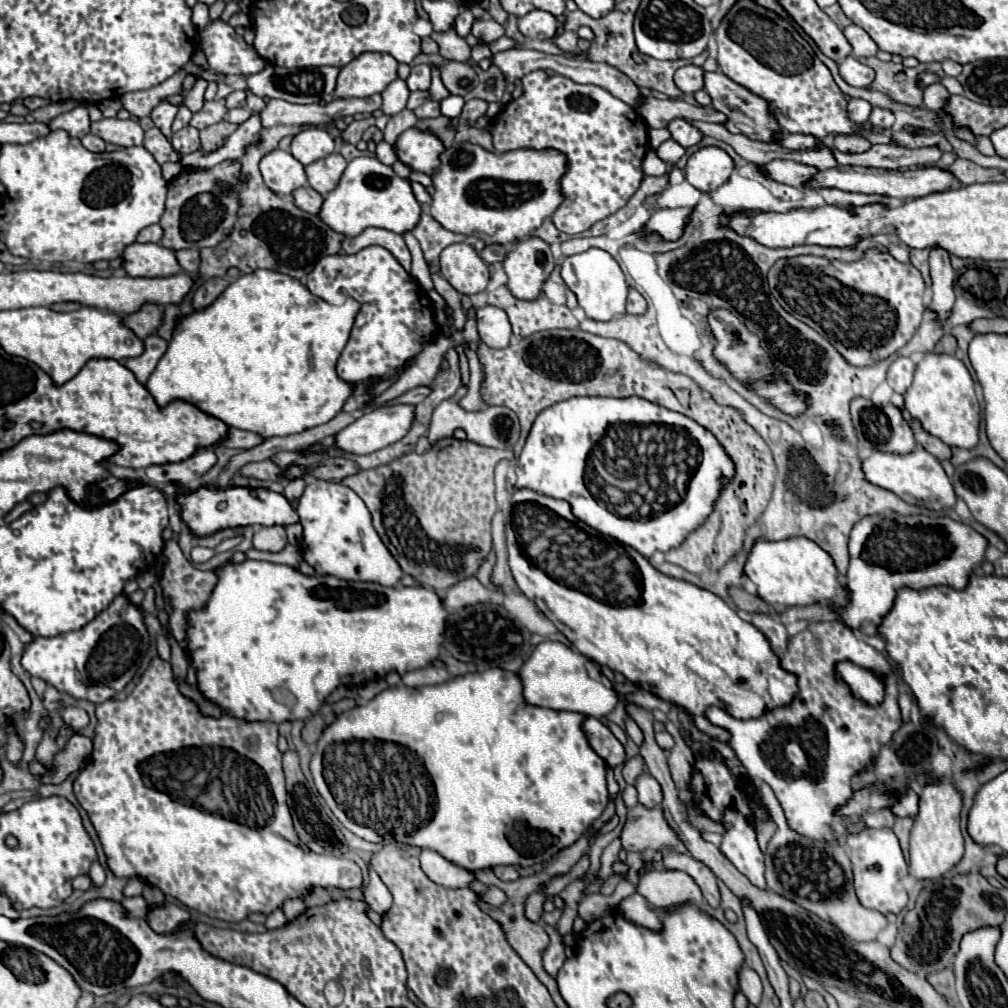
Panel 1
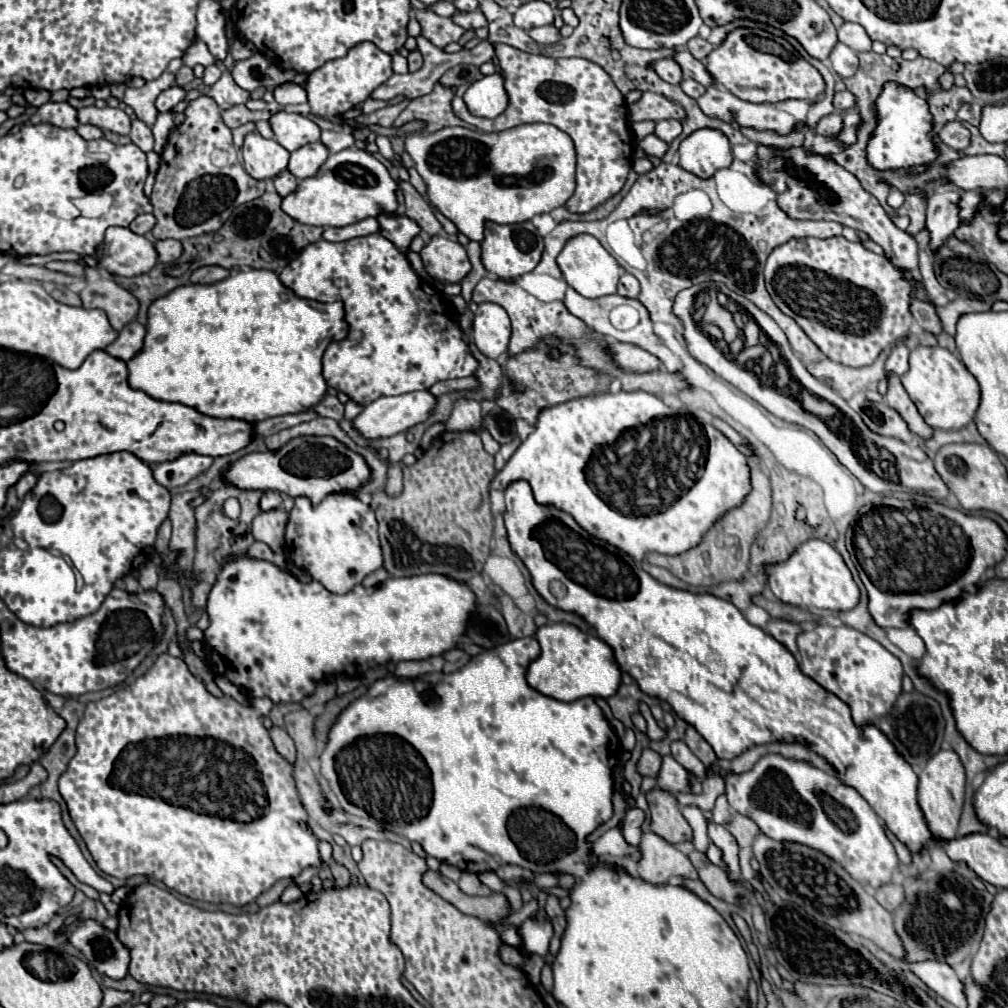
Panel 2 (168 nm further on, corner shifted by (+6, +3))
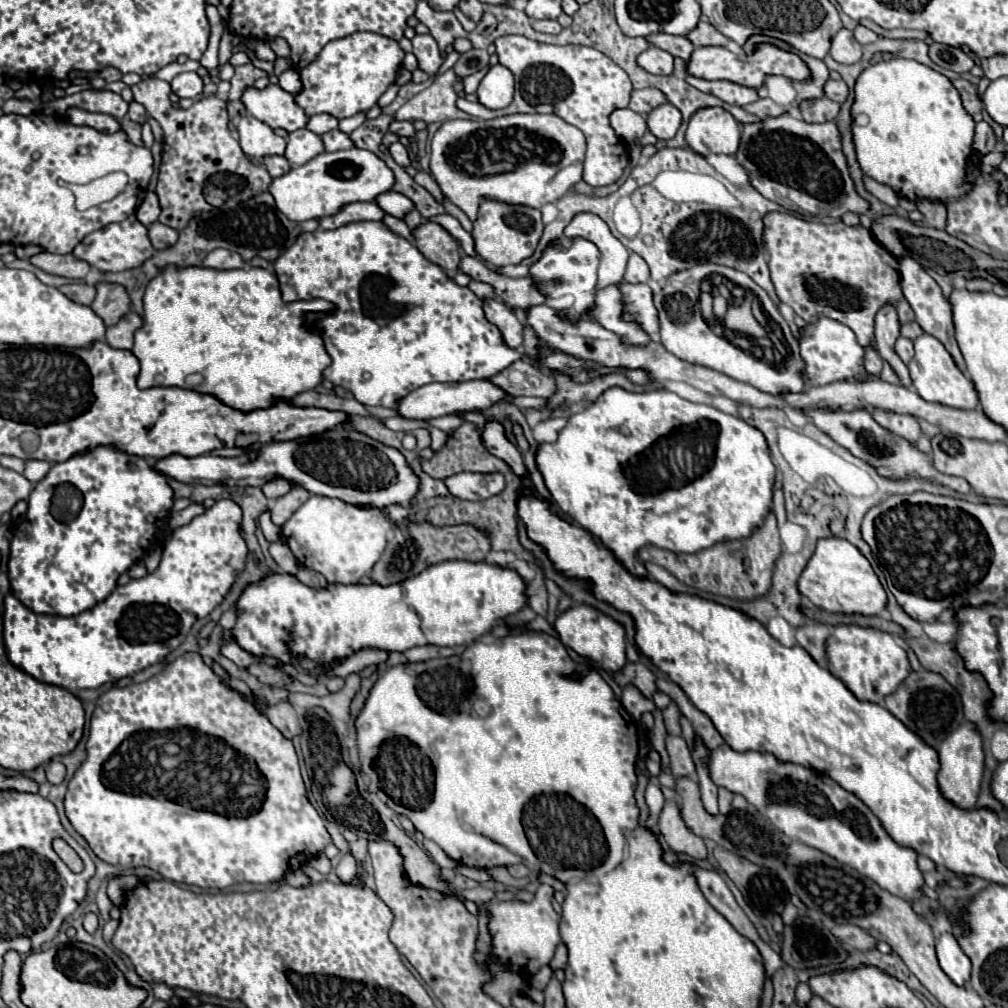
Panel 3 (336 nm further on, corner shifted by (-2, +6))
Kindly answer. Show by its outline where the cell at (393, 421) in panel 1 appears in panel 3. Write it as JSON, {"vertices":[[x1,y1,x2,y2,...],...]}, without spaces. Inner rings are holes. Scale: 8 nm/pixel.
{"vertices":[[487,379,465,381,465,383,429,383,425,387,419,387,417,391,411,391,409,395,401,397,397,401,395,409,397,409,399,417,429,421,429,419,437,419,437,417,443,417,443,415,451,415,451,413,487,409,495,401,501,401,503,397,505,397,505,393,499,387,495,387,493,383,489,383]]}

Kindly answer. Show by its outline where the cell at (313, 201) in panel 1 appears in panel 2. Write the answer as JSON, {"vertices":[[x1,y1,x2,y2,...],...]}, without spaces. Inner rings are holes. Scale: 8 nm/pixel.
{"vertices":[[283,170,277,176,273,176,273,186,279,196,285,196,285,194,289,194,289,190,293,190,293,186,297,186,297,178,293,178,293,174,289,174,289,170]]}

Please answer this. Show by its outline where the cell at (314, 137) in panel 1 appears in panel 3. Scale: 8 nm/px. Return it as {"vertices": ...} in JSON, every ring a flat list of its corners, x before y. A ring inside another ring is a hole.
{"vertices":[[269,85,263,91,249,87,245,89,241,101,253,117,273,129,281,127,287,133,293,133,307,127,309,117,305,115,305,111,301,111,301,107,297,107,295,97,283,91,279,85]]}

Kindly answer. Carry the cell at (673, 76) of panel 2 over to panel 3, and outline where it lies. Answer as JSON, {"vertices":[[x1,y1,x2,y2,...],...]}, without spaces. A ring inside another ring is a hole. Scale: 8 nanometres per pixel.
{"vertices":[[649,47,637,57,637,65,653,75,671,75,673,73,673,55,661,51,659,47]]}

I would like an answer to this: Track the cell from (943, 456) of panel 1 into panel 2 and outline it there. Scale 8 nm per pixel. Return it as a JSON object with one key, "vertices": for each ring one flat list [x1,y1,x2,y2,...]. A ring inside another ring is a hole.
{"vertices":[[887,372,887,382,889,382,889,390,885,394,885,402,903,416,903,420,907,422,907,426,909,426,911,432,915,432,921,438,929,438,933,430,931,430,929,424,925,424,925,420,917,412,915,404,911,402,909,394,903,388,899,376,893,374,893,372]]}

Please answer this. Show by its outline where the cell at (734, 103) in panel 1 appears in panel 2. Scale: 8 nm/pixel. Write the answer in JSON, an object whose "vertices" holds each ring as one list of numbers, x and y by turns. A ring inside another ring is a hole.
{"vertices":[[675,48,673,60,675,60,675,62,681,66,681,70,683,70,683,76,687,76,687,78,693,78,693,80,701,82,703,86,709,86,709,84,713,84,713,78,709,78,709,72,705,70,703,62,699,62,697,58,693,58,693,56,689,54,689,50,687,50,687,48]]}

